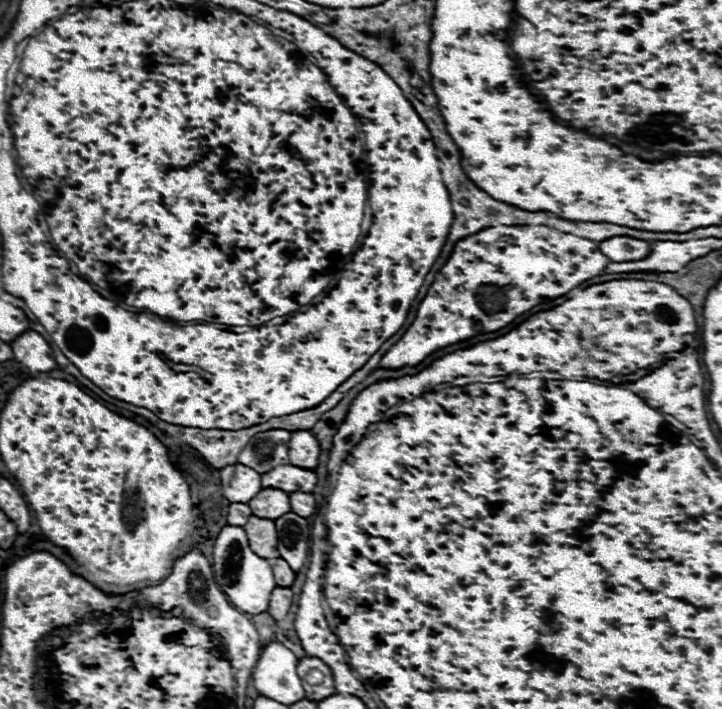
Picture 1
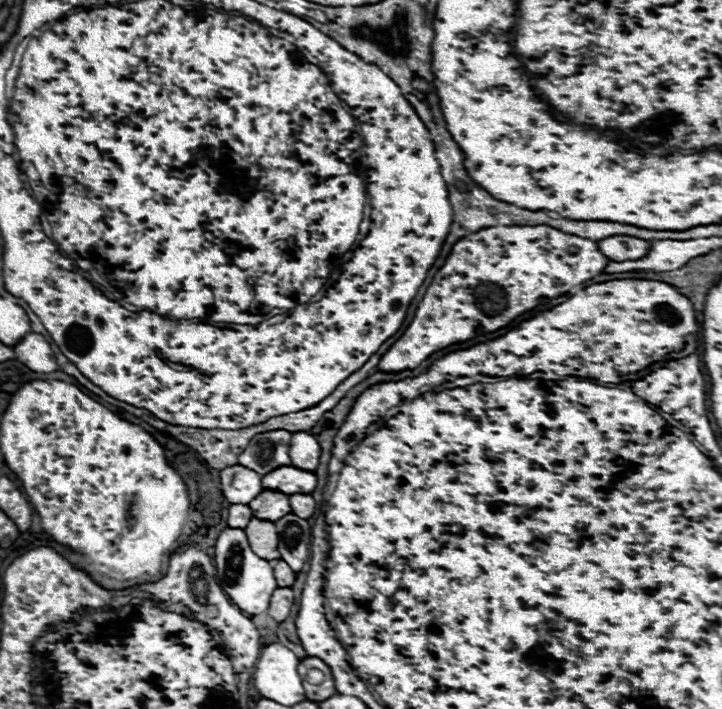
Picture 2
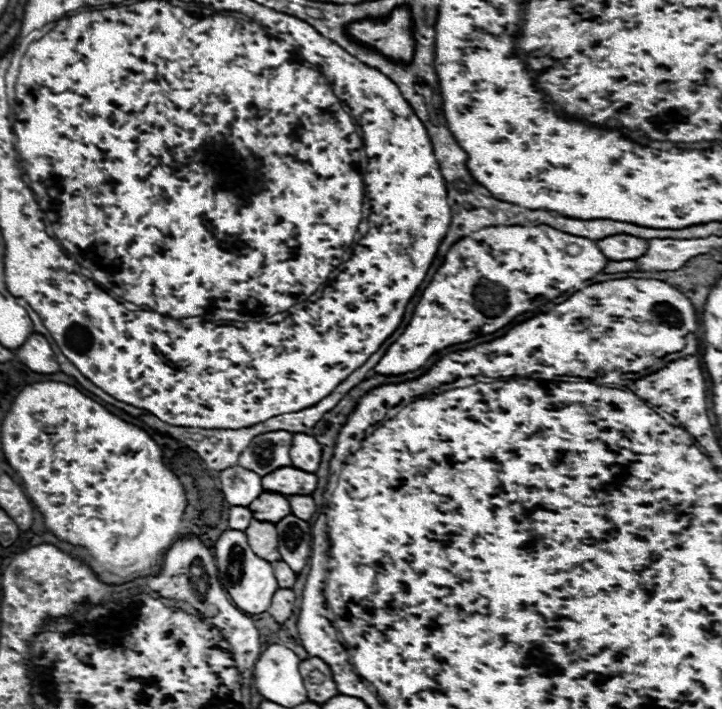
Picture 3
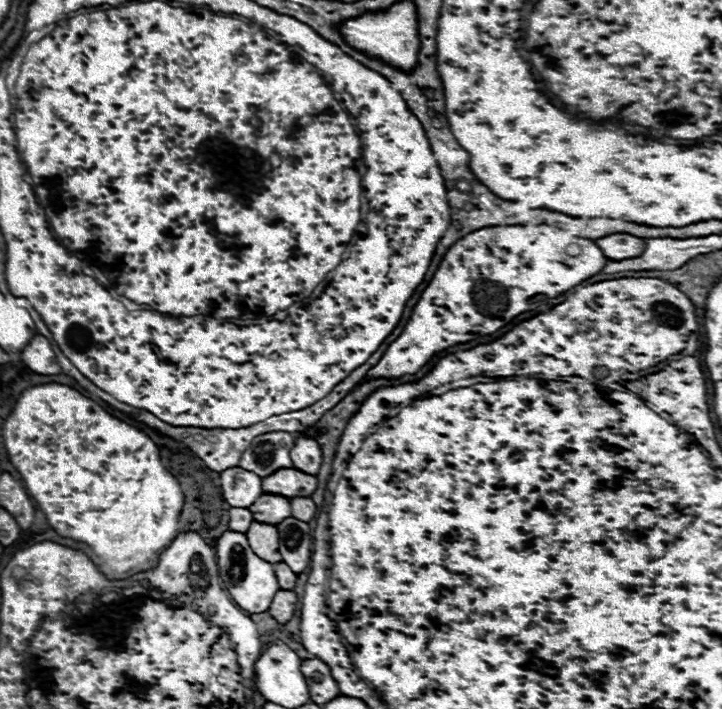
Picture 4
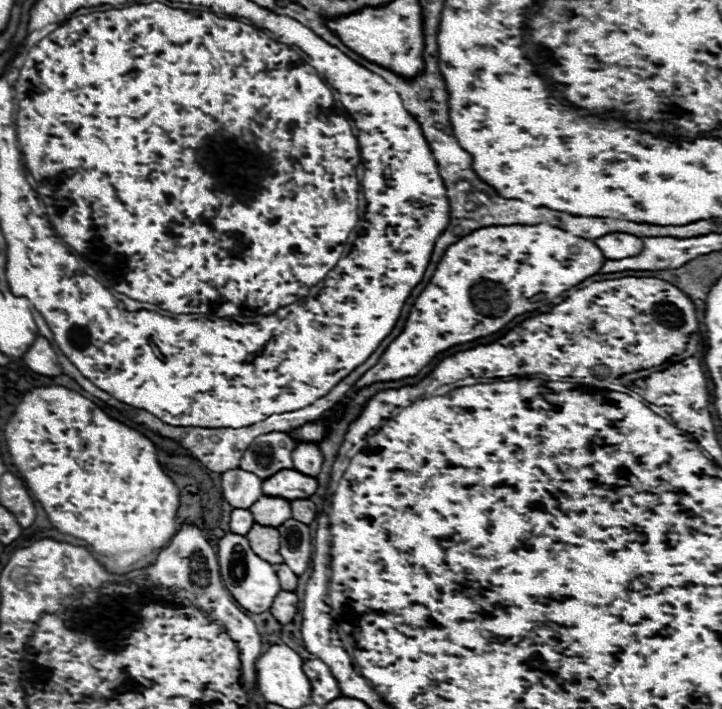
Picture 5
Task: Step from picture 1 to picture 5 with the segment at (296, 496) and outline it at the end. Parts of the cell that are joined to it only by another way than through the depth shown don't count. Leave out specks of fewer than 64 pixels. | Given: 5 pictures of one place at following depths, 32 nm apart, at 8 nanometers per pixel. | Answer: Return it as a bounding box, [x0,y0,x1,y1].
[290,500,316,524]

